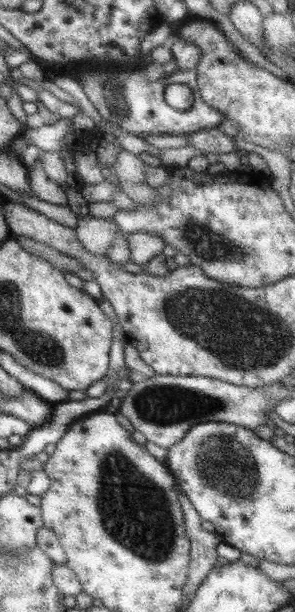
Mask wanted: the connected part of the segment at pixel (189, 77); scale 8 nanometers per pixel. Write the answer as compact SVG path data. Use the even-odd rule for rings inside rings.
M153 66L137 70L88 70L80 76L84 92L99 111L100 117L126 135L134 134L139 138L159 135L192 135L205 129L217 128L224 115L204 102L201 97L195 68L192 70L172 70L169 68L164 78L150 81L146 71ZM169 84L185 84L194 93L193 105L188 110L178 110L166 102L164 91Z

